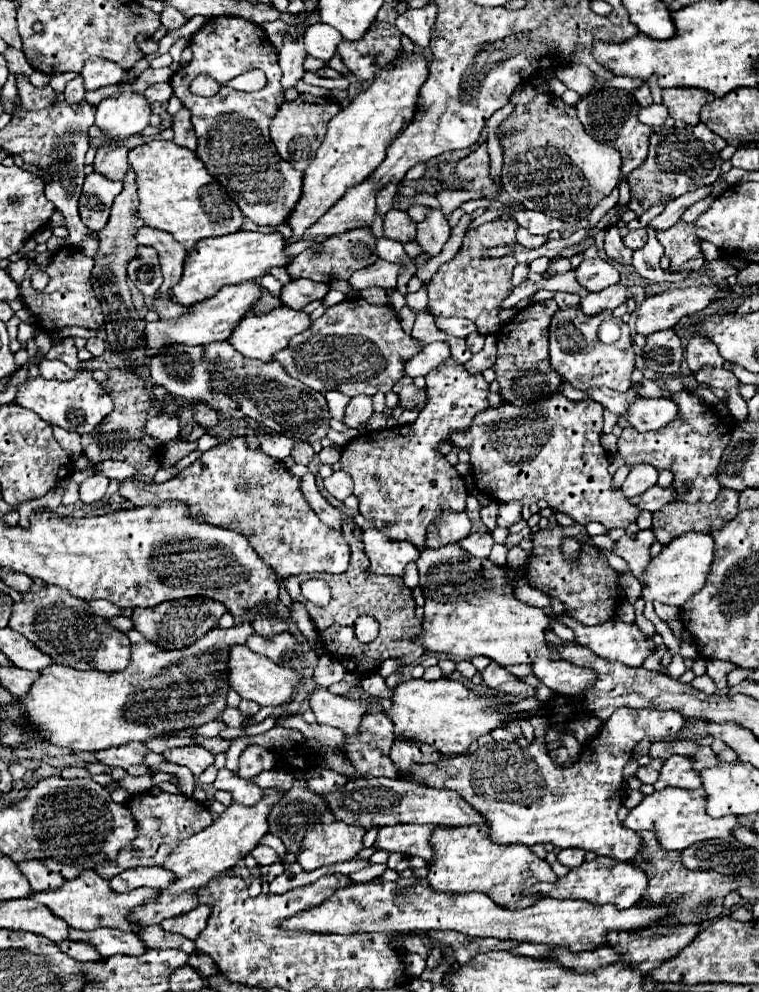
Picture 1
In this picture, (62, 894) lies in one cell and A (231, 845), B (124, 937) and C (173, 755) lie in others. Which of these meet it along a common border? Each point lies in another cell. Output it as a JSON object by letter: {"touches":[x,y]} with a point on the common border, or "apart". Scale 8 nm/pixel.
{"A":{"touches":[136,907]},"B":{"touches":[102,927]},"C":"apart"}

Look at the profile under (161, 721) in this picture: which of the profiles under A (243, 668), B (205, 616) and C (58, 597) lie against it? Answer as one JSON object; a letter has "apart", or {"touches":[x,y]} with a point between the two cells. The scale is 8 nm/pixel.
{"A":{"touches":[227,662]},"B":{"touches":[171,648]},"C":{"touches":[100,670]}}

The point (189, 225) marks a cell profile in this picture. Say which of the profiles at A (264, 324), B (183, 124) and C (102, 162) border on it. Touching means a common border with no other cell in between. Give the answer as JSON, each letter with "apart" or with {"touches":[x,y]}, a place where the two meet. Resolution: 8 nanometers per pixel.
{"A":"apart","B":{"touches":[182,146]},"C":{"touches":[127,159]}}

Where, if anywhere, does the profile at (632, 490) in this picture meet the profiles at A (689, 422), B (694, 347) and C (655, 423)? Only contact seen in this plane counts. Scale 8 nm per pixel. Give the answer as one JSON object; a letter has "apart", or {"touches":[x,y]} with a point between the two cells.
{"A":{"touches":[646,463]},"B":"apart","C":"apart"}

